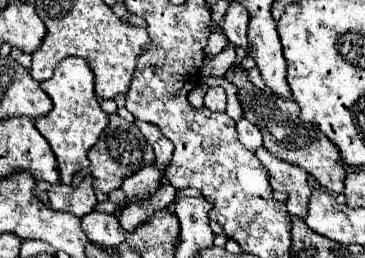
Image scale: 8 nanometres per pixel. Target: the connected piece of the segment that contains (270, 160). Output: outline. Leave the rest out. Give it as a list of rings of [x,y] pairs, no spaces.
[[[260,147],[256,151],[256,157],[264,163],[264,167],[270,173],[272,187],[276,191],[282,191],[288,195],[286,199],[286,209],[292,219],[304,219],[308,205],[310,205],[310,185],[308,185],[308,173],[288,165],[274,155],[268,153],[266,147]]]

